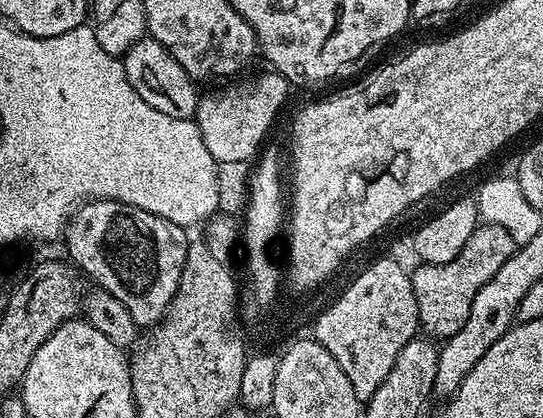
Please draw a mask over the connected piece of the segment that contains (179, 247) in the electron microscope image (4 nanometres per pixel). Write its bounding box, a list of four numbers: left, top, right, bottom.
[67,198,190,328]

